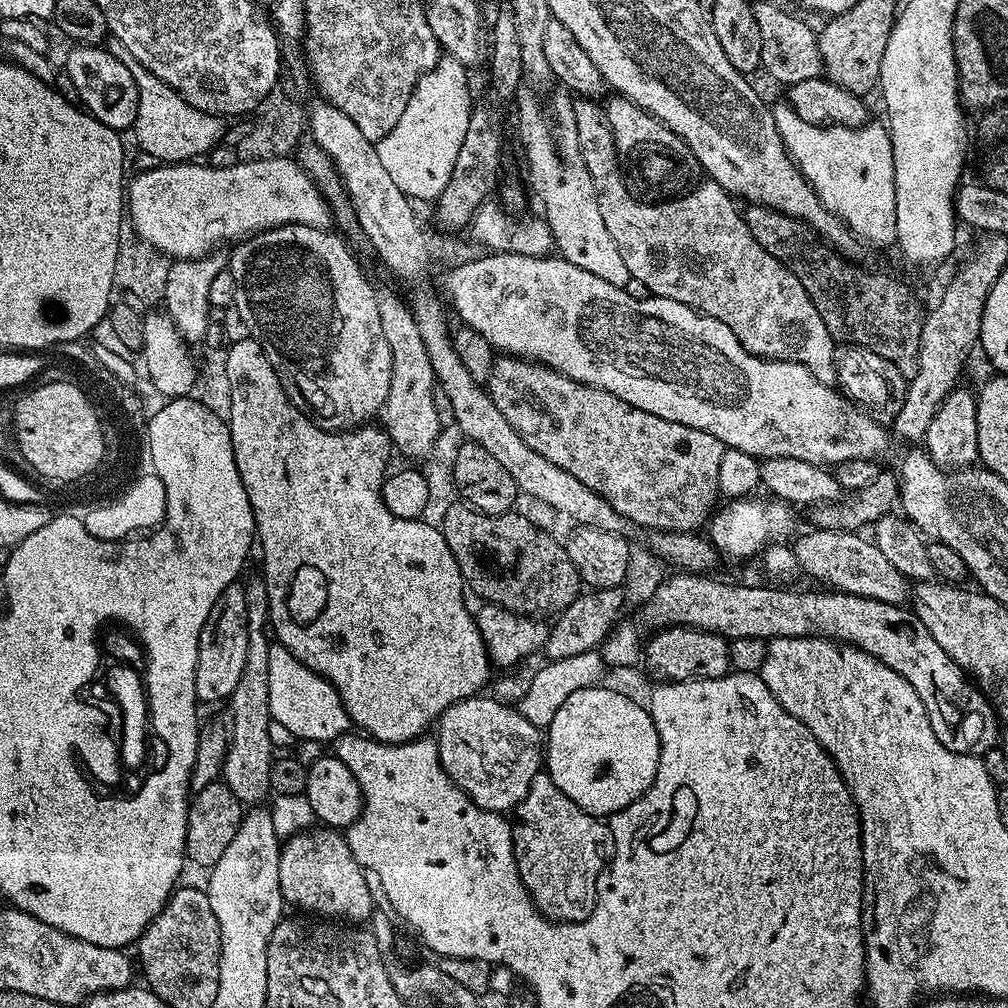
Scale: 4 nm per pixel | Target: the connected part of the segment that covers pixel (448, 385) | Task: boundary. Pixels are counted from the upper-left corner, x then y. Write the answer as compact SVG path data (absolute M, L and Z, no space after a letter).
M420 292L410 300L410 309L418 331L422 334L422 342L426 344L426 354L430 354L430 366L436 375L436 383L439 388L446 390L446 395L450 398L450 406L454 409L456 419L455 427L460 428L464 438L473 444L480 444L482 450L488 451L509 472L519 491L546 502L561 517L568 516L577 525L621 533L624 527L623 517L601 495L583 485L569 471L542 458L538 450L530 450L530 446L526 446L523 438L512 429L510 422L506 422L506 414L502 414L502 410L494 406L485 385L474 379L470 370L466 370L462 358L458 358L458 350L452 345L450 327L448 328L449 313L441 297L437 296L432 292Z

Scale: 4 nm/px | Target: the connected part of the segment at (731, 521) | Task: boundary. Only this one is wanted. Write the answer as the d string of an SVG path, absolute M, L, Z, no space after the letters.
M777 498L756 499L728 500L725 508L721 507L711 517L706 528L706 536L723 559L724 556L728 560L748 560L751 556L759 557L765 548L771 547L772 544L785 543L789 539L787 536L791 537L797 531L795 530L796 516L792 513L795 512L793 505Z

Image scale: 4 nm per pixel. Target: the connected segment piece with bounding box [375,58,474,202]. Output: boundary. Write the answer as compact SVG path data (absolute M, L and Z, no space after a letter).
M441 58L434 70L430 70L414 86L414 94L410 94L410 102L406 102L406 110L402 110L402 118L398 118L394 130L386 134L386 138L375 141L378 158L382 167L390 173L390 178L413 201L428 200L434 202L446 190L446 182L450 182L450 170L454 170L454 161L458 158L458 150L462 150L462 142L466 139L466 126L470 126L470 114L474 97L468 89L468 76L465 65L451 58Z

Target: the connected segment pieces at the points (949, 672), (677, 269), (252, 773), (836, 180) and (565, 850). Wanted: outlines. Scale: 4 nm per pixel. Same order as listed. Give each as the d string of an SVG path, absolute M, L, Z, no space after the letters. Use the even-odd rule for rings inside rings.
M708 574L669 575L660 585L656 593L648 599L648 620L655 626L683 626L697 628L703 632L717 632L729 641L742 638L758 638L765 642L774 638L794 638L795 636L823 636L841 642L853 644L866 654L878 658L890 670L902 674L910 686L922 698L922 706L926 706L926 714L930 718L930 726L946 746L946 750L954 750L958 754L983 757L984 753L997 747L996 740L1002 735L1002 729L996 719L996 709L988 702L987 696L976 687L952 661L950 654L934 642L934 634L922 626L915 612L898 604L887 604L881 600L871 600L865 596L852 596L849 592L839 590L820 590L824 592L794 592L790 586L772 586L776 588L759 588L756 584L723 584L720 580L711 580Z
M589 97L573 99L579 152L594 183L606 230L614 238L622 262L631 276L643 281L651 295L688 304L697 312L718 318L718 322L726 322L726 326L734 330L738 342L742 342L750 354L761 356L763 360L789 360L801 364L810 370L810 374L814 374L814 378L818 378L818 382L835 385L834 350L837 343L832 339L830 330L826 330L822 314L818 314L810 294L806 294L806 286L798 282L794 273L785 264L778 262L774 254L766 254L766 250L758 246L758 238L750 234L750 226L746 226L741 209L736 209L737 201L712 180L705 179L696 191L696 196L688 196L688 200L680 200L680 204L672 204L672 208L668 208L668 204L664 204L664 208L644 208L644 204L632 203L616 175L615 157L618 149L612 131L601 107L594 103Z
M262 578L247 581L244 584L244 593L248 607L248 649L242 678L238 678L238 686L234 686L230 697L232 734L230 732L222 780L239 800L245 805L252 806L263 801L260 799L264 795L269 795L270 766L274 759L272 736L268 733L268 724L270 725L270 706L268 705L270 702L270 674L268 673L270 636L265 624L268 614L266 582ZM264 628L266 633L264 633Z
M791 114L776 116L778 134L792 155L792 161L800 168L824 206L847 224L853 236L872 244L895 245L896 203L894 202L894 150L883 123L869 122L860 128L847 128L837 124L822 125L802 122L802 118Z
M541 770L530 782L526 798L514 810L512 849L524 888L539 912L553 922L579 922L596 905L596 883L604 871L616 840L601 817L586 814Z

